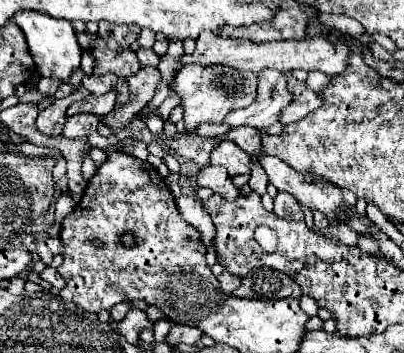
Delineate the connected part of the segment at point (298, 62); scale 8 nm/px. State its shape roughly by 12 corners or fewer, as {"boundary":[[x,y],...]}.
{"boundary":[[202,32],[180,66],[342,74],[350,48],[328,36],[250,42]]}

